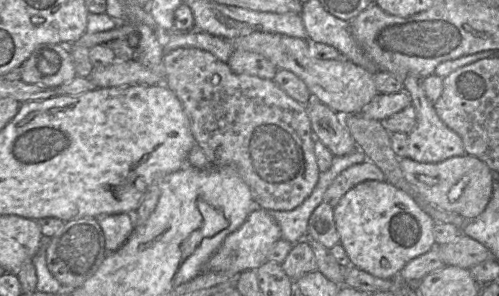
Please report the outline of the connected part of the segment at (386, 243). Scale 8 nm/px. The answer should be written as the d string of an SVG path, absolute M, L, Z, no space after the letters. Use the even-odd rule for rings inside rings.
M369 180L351 188L334 208L334 221L339 243L348 255L351 266L380 279L399 279L396 277L409 261L435 245L433 229L436 222L411 196L387 181Z

